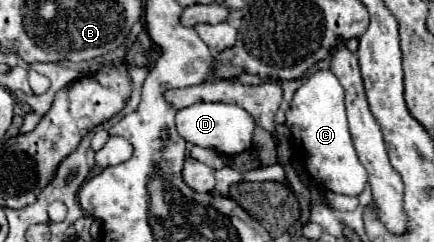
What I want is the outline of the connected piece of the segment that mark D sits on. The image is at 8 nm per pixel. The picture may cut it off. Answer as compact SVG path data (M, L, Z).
M195 103L193 107L185 107L177 111L175 125L177 125L177 133L185 141L207 149L213 147L223 155L237 155L249 149L255 131L253 117L235 103Z

